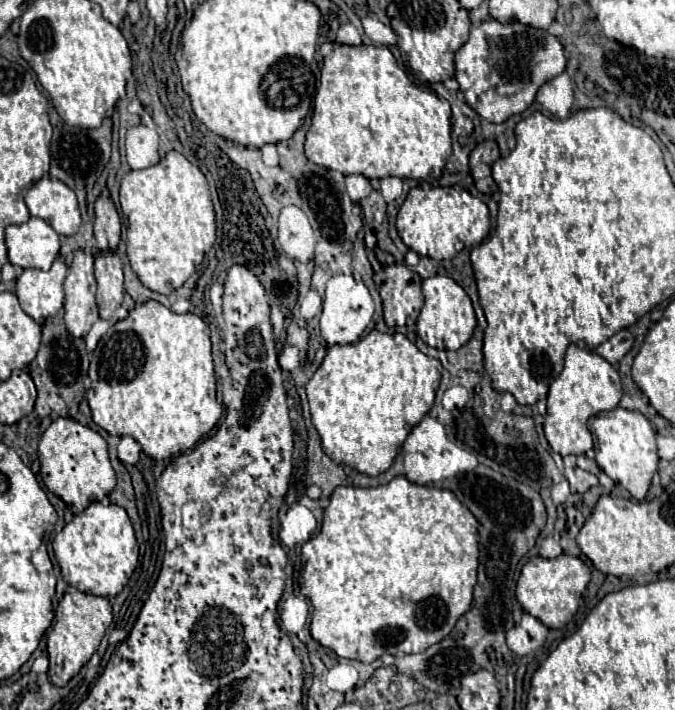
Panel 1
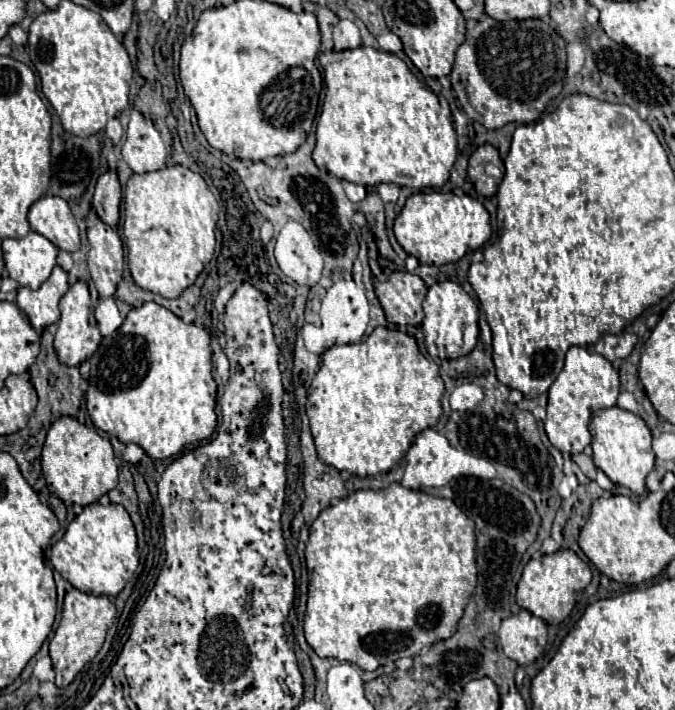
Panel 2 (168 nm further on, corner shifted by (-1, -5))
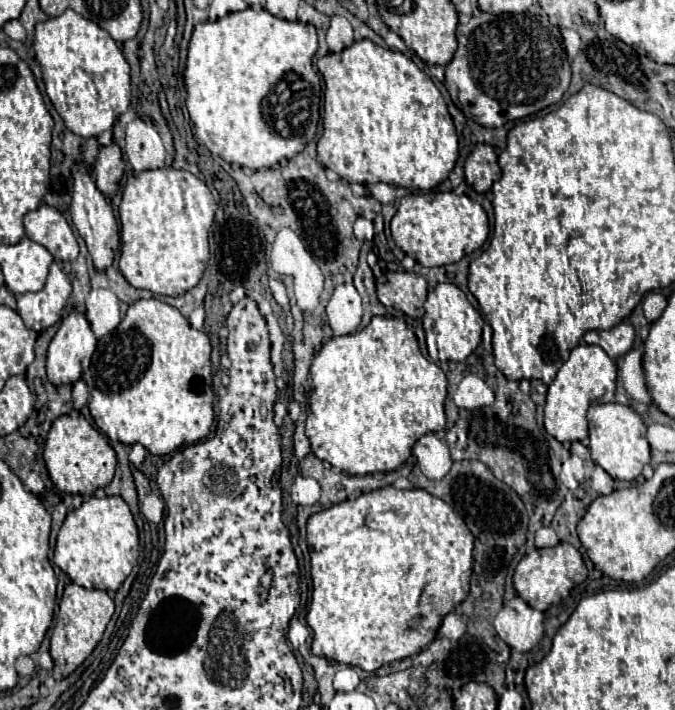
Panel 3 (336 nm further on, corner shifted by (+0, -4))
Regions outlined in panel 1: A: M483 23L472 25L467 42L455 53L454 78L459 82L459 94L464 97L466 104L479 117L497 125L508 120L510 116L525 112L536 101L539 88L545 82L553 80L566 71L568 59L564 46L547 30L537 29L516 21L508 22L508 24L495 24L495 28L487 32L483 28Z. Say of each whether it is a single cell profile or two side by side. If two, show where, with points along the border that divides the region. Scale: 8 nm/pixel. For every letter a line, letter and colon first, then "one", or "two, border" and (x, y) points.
A: one

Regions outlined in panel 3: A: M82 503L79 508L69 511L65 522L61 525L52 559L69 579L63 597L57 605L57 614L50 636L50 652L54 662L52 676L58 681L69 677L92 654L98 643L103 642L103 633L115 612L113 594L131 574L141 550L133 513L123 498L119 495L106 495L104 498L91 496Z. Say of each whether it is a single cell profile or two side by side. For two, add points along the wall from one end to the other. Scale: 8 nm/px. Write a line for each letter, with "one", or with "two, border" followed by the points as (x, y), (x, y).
A: two, border (69, 582), (71, 581), (88, 588), (104, 589), (112, 594)

